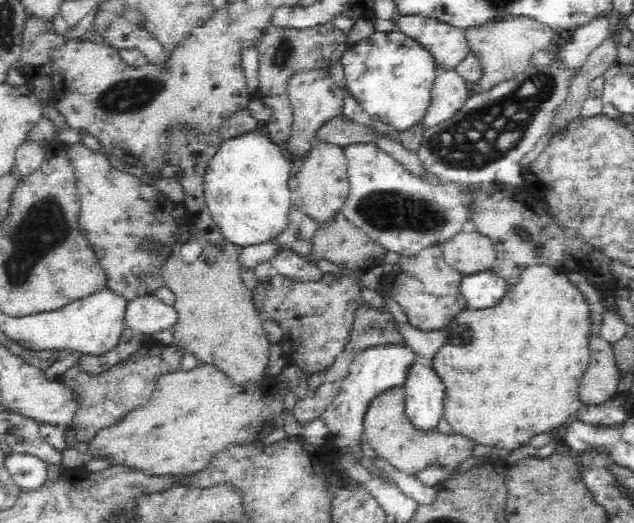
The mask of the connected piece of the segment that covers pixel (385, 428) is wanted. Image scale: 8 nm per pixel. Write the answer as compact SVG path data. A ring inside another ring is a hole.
M403 387L388 389L370 402L364 418L364 437L388 464L400 472L414 476L426 468L442 468L450 477L450 474L456 474L460 466L476 454L478 446L476 439L456 431L454 434L444 434L437 427L416 427L406 415Z

